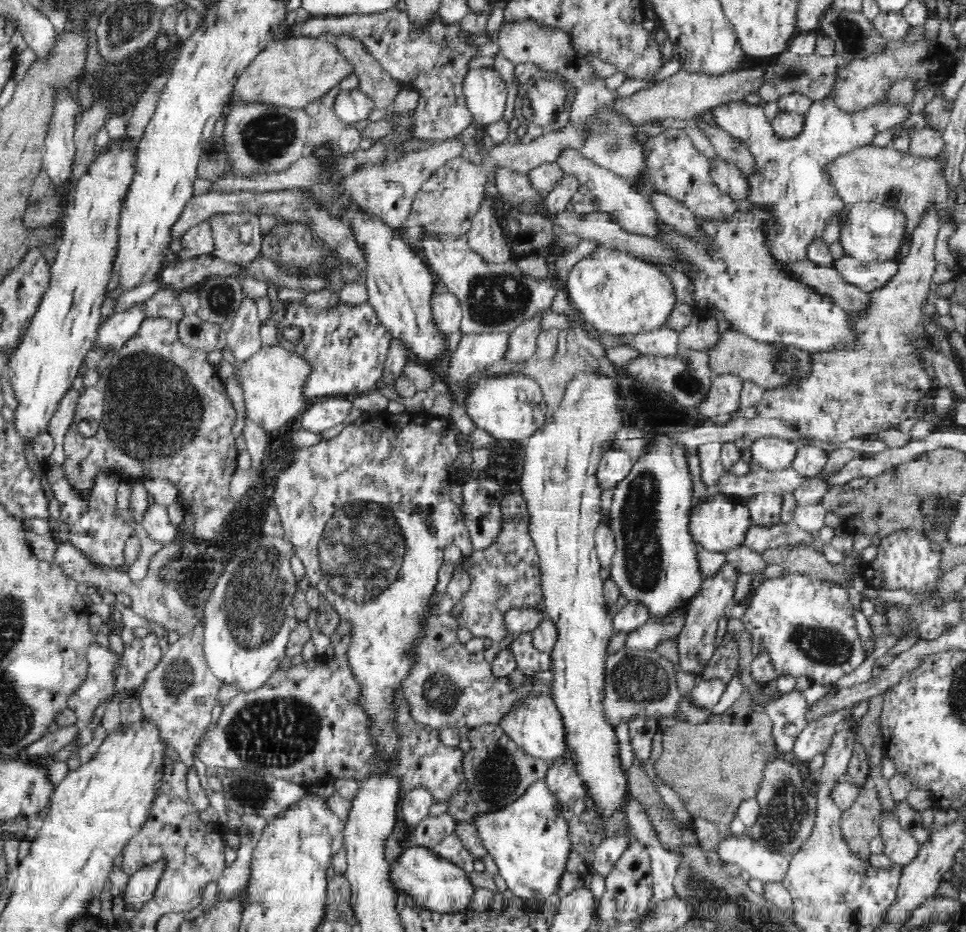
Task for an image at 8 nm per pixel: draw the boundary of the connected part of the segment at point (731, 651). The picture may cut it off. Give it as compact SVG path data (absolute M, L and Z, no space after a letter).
M726 631L722 636L722 642L718 644L718 648L710 660L710 664L706 666L704 675L700 676L701 680L710 680L710 678L722 678L723 682L730 682L731 678L736 674L738 669L738 644L732 632Z

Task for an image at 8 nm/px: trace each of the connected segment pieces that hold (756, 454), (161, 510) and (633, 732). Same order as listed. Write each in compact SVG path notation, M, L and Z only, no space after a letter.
M777 437L760 438L750 446L753 465L770 470L784 470L792 467L798 446Z
M158 503L149 505L144 520L142 520L142 526L146 530L146 536L160 546L170 546L178 542L178 537L181 536L181 528L174 526L168 520L166 507Z
M643 717L628 724L634 757L640 766L646 766L646 762L652 757L654 738L658 733L658 724L658 719Z

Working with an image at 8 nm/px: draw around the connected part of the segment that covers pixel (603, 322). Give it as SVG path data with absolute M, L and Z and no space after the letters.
M597 247L588 258L580 260L563 287L585 324L612 336L636 337L661 330L678 302L674 281L658 265L606 247Z

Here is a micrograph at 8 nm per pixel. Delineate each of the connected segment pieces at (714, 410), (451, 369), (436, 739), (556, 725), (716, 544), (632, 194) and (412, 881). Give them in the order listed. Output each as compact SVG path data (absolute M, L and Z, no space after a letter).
M714 374L706 402L696 408L703 421L719 414L738 413L741 410L742 388L744 381L738 374Z
M508 332L463 334L448 363L444 380L452 387L485 369L490 363L498 363L508 352L510 336Z
M401 695L401 710L398 724L401 732L401 748L399 758L388 762L388 769L392 773L400 775L402 779L402 792L409 791L412 787L424 786L430 789L435 802L445 802L456 787L462 787L466 781L466 775L462 768L462 751L457 747L448 747L440 740L440 731L431 728L420 728L412 721L408 702Z
M544 697L531 699L505 717L500 728L529 756L552 764L567 754L569 732L556 702Z
M710 495L709 498L692 506L690 518L690 534L696 543L700 543L704 550L712 552L726 552L744 545L746 534L752 526L750 509L741 501L733 498Z
M564 150L556 162L562 167L565 174L578 175L579 184L585 185L594 193L596 204L601 212L610 214L610 217L624 228L628 234L652 237L659 239L663 236L663 224L660 214L652 205L648 197L638 193L635 185L624 177L614 174L607 168L602 168L594 161L584 158L580 150Z
M408 847L404 854L391 863L390 878L404 891L412 895L416 905L441 913L464 913L472 906L476 886L468 880L468 873L460 866L440 857L426 847Z

